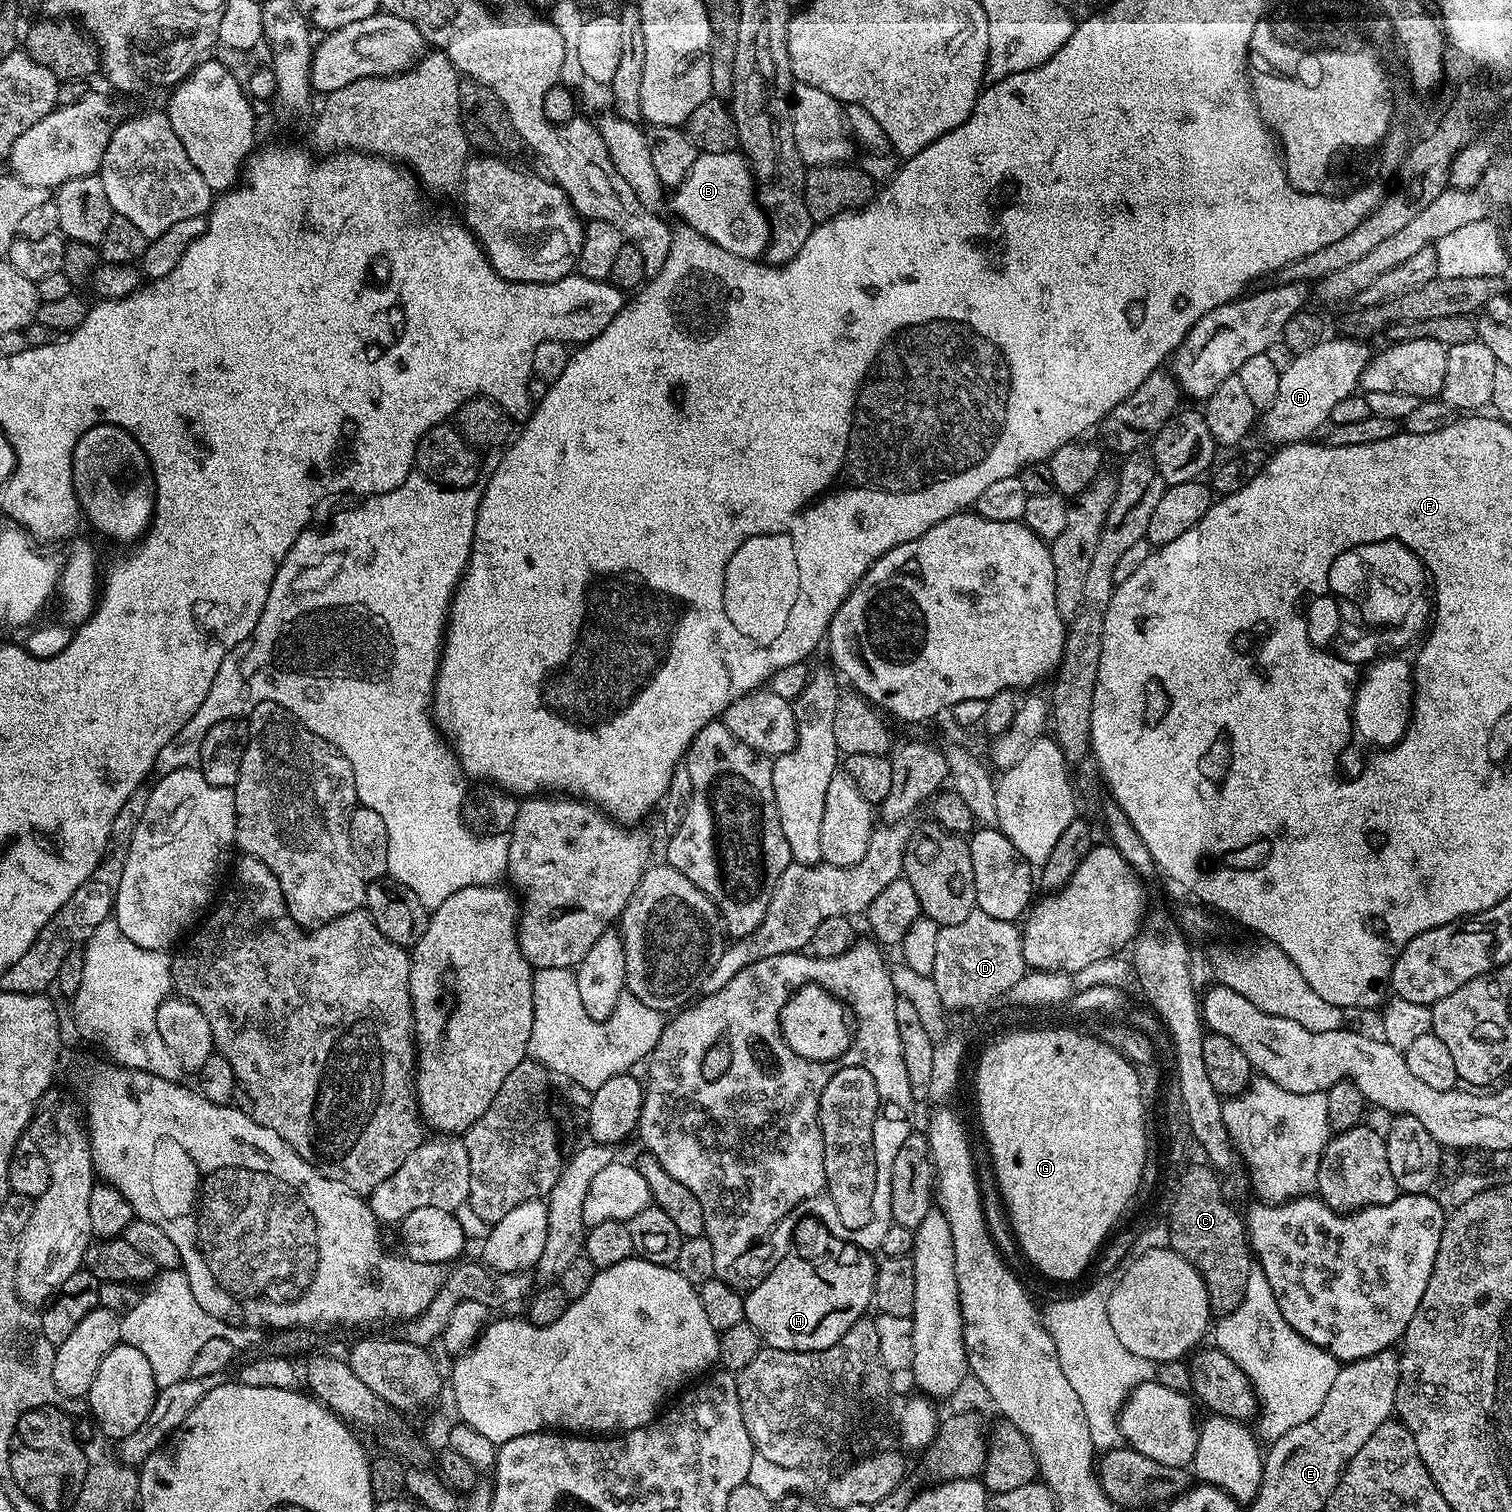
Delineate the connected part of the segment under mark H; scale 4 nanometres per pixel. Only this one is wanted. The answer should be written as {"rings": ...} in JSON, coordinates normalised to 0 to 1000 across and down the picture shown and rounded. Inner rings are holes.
{"rings":[[[539,804],[532,805],[531,807],[526,809],[526,813],[524,815],[524,822],[522,823],[519,831],[513,835],[512,840],[509,840],[509,843],[507,843],[507,845],[504,845],[497,852],[494,853],[492,857],[492,875],[499,877],[499,880],[501,880],[503,887],[509,892],[525,893],[526,894],[540,894],[541,893],[546,893],[549,890],[552,890],[552,888],[554,888],[557,885],[557,882],[560,882],[560,880],[562,880],[562,877],[565,877],[565,874],[570,872],[573,868],[571,867],[577,864],[577,854],[579,847],[580,834],[579,833],[577,833],[577,831],[577,829],[575,826],[568,825],[566,823],[560,821],[556,817],[552,817]]]}

